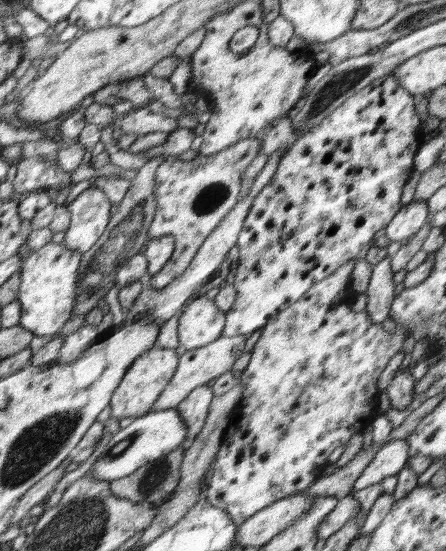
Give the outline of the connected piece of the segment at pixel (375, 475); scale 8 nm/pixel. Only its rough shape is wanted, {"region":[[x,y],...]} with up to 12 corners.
{"region":[[393,439],[374,454],[352,493],[398,474],[410,458],[407,440]]}

